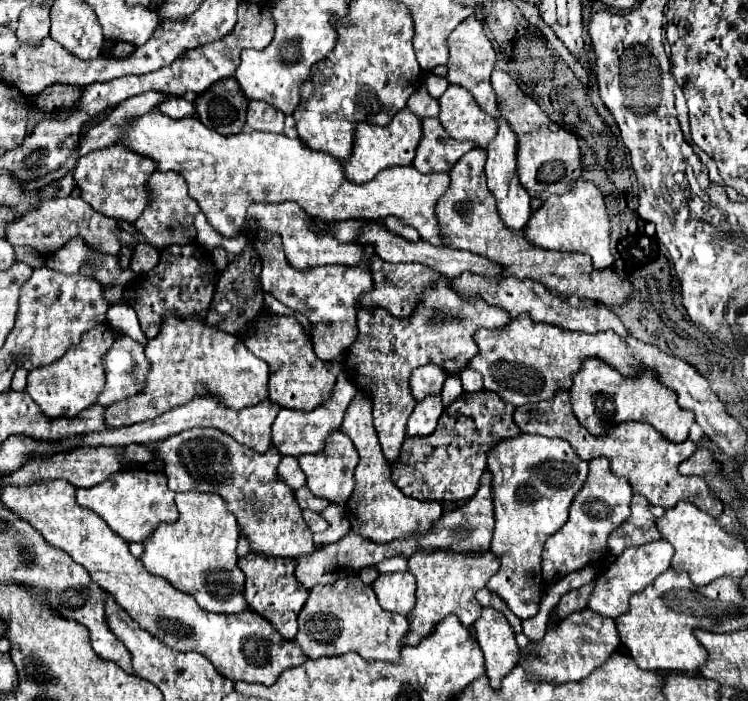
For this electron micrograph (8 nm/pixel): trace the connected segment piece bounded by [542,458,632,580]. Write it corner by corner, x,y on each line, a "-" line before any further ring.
606,458
590,460
588,478
570,506
568,522
556,534
552,534
552,538
548,538
548,542
544,544
544,554
542,554
544,580
550,580
554,576
566,576
574,570
588,566
590,562
600,560
606,554
608,534
628,518
630,500
632,500
632,488
628,480
614,476
610,472
610,464

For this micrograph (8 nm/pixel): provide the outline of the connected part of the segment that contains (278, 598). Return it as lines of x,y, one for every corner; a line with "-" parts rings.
248,554
238,560
238,568
246,574
244,598
248,602
248,610
262,614
262,618
272,622
272,626
286,640
294,640
298,634
296,616
308,598
308,590
300,586
294,576
294,566
296,562
292,558
260,558
258,554

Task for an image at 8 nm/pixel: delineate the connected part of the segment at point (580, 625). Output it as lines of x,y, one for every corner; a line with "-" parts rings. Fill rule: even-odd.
586,608
582,612
570,614
556,626
548,628
542,640
528,642
528,646
520,650
516,666
524,668
534,682
550,682
550,684
578,682
588,674
592,674
592,670
596,670
598,666
602,666
608,660
608,656
618,648
618,644
620,638
614,620
604,618

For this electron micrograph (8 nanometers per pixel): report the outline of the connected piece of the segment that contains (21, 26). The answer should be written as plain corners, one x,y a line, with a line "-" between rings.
32,6
22,12
18,26
16,26
16,38
20,44
38,46
44,38
50,36
50,8
48,6

